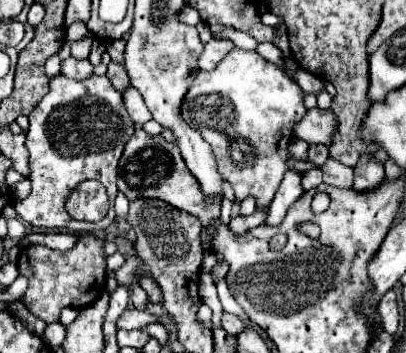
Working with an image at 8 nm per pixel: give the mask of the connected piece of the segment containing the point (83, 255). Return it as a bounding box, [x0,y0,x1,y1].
[18,235,106,323]

